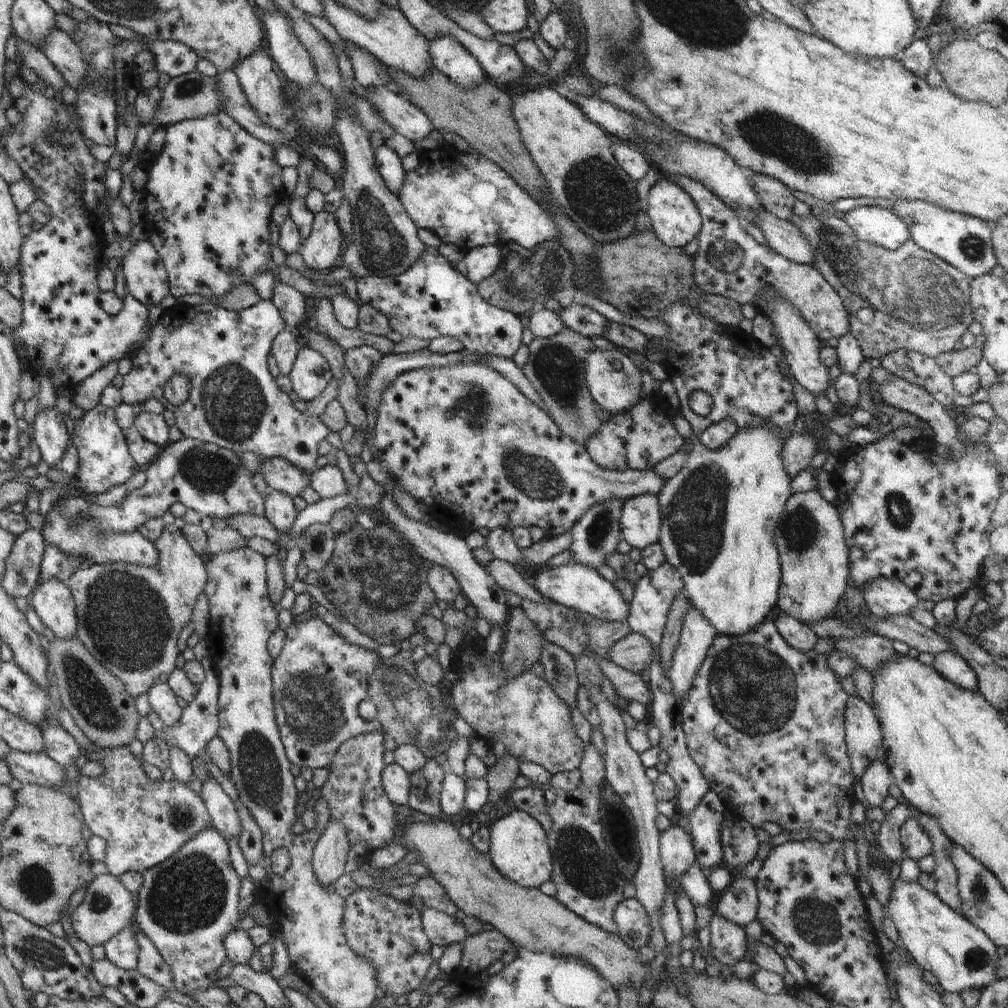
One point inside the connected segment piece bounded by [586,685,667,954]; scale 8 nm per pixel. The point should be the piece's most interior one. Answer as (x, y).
(625, 773)

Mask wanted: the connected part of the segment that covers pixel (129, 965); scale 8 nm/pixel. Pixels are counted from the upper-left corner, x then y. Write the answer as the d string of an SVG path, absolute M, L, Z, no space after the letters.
M132 926L124 927L108 942L103 944L105 957L117 967L124 970L137 968L138 943L131 931Z

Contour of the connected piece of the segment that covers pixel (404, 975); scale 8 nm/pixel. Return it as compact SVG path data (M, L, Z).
M362 888L345 898L345 911L343 916L343 931L347 938L347 943L358 956L366 957L377 970L377 981L380 990L392 996L402 996L416 990L428 970L433 960L431 957L432 944L424 932L421 912L409 901L400 904L389 895L383 894L377 888Z

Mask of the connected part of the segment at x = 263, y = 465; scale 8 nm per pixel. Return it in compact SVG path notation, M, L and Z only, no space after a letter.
M263 457L257 472L266 480L269 489L285 495L298 495L309 486L307 475L282 457Z

